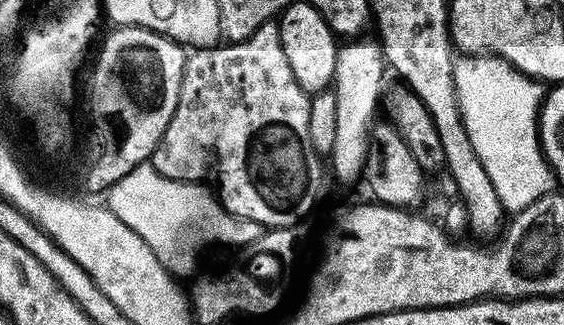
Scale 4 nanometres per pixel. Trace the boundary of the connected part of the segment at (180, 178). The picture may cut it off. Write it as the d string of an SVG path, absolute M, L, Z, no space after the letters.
M275 21L262 24L246 40L196 48L185 57L182 84L178 92L178 104L174 108L174 116L170 116L170 124L166 124L166 132L162 132L162 140L158 140L150 159L151 166L163 178L169 178L175 182L195 182L197 184L213 182L216 185L214 194L220 205L229 214L236 215L245 223L261 222L261 227L264 228L295 226L301 220L309 217L307 214L311 212L312 205L315 204L316 197L320 194L320 185L324 182L324 170L326 174L325 163L323 166L320 162L323 162L321 155L316 153L314 144L310 142L310 96L298 84L298 80L294 78L294 72L290 70L290 60L286 60L286 52L282 48L280 39L280 28Z

